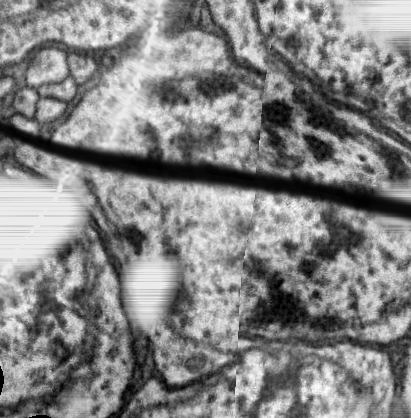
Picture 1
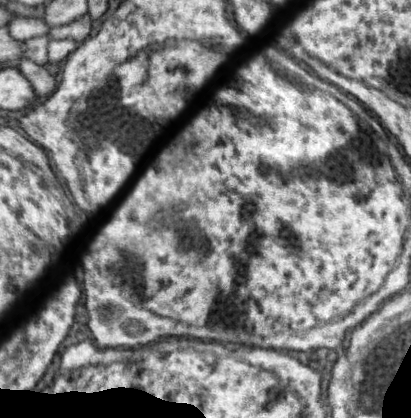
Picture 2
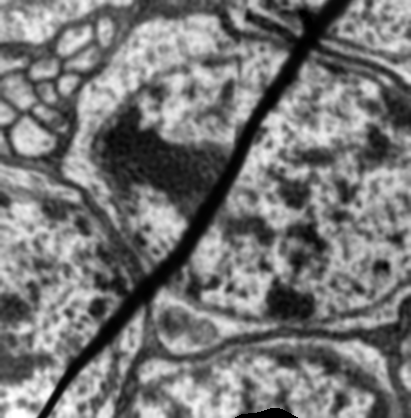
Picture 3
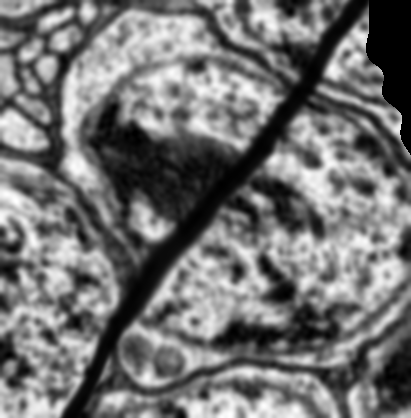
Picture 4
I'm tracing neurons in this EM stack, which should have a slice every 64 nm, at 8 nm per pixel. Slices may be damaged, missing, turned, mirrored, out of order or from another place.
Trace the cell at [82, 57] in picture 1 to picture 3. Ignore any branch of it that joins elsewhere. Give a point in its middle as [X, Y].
[106, 27]

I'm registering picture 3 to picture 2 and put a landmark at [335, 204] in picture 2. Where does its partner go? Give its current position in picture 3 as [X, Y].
[375, 177]

